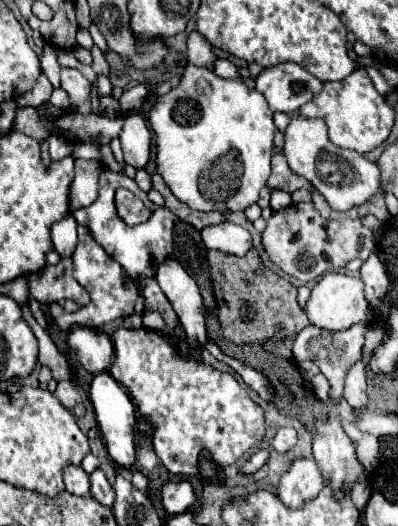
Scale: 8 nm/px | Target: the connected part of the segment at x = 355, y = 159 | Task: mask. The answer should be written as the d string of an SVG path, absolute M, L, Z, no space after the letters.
M294 114L290 116L290 124L284 130L284 136L286 136L284 156L290 168L296 174L310 180L314 188L328 200L330 208L346 212L354 204L366 202L372 194L378 192L378 188L382 188L378 166L354 150L346 150L332 144L328 140L328 128L324 120L304 118L300 114Z

